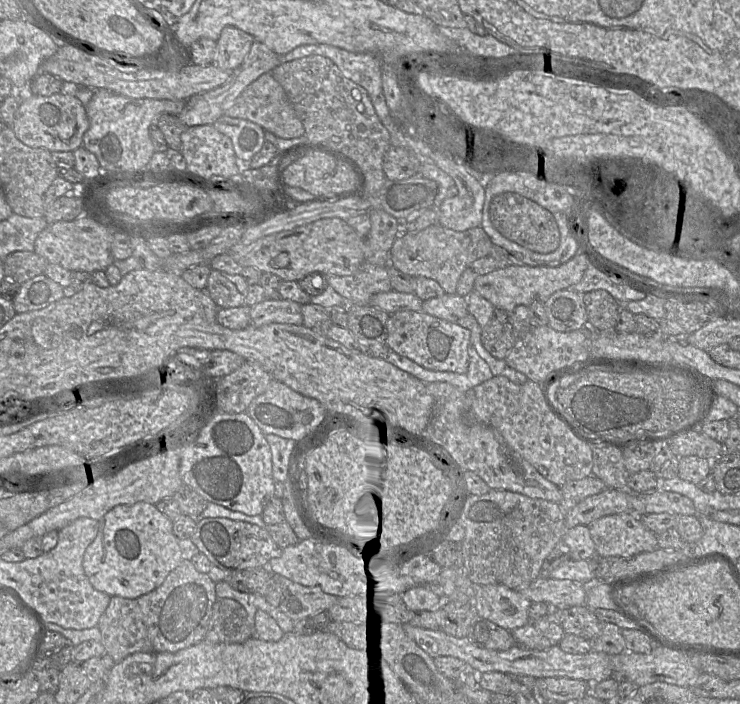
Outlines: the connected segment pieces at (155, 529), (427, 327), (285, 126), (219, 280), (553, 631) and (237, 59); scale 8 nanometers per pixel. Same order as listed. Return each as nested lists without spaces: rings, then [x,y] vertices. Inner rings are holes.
[[[138,502],[118,505],[99,520],[99,531],[87,547],[83,557],[83,569],[91,585],[111,597],[134,599],[160,587],[167,576],[183,561],[179,539],[173,531],[174,521],[163,514],[156,505]]]
[[[398,311],[389,314],[387,345],[395,353],[409,358],[431,371],[464,374],[469,366],[470,330],[423,311]]]
[[[271,72],[264,73],[250,84],[225,112],[225,115],[254,122],[283,139],[299,138],[305,135],[302,121],[297,116],[283,87]]]
[[[212,269],[206,292],[218,308],[235,308],[245,305],[249,285],[242,275],[227,274]]]
[[[551,612],[539,619],[529,621],[511,631],[516,645],[533,650],[544,650],[558,645],[565,634],[563,628],[554,620]]]
[[[226,26],[217,40],[215,64],[225,71],[238,69],[254,42],[251,34],[234,26]]]

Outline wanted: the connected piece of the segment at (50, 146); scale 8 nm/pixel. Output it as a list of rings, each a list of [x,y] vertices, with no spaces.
[[[57,93],[51,96],[24,94],[23,102],[16,111],[12,131],[18,140],[31,148],[45,148],[49,152],[73,152],[83,146],[83,136],[89,128],[85,106],[71,93]]]

